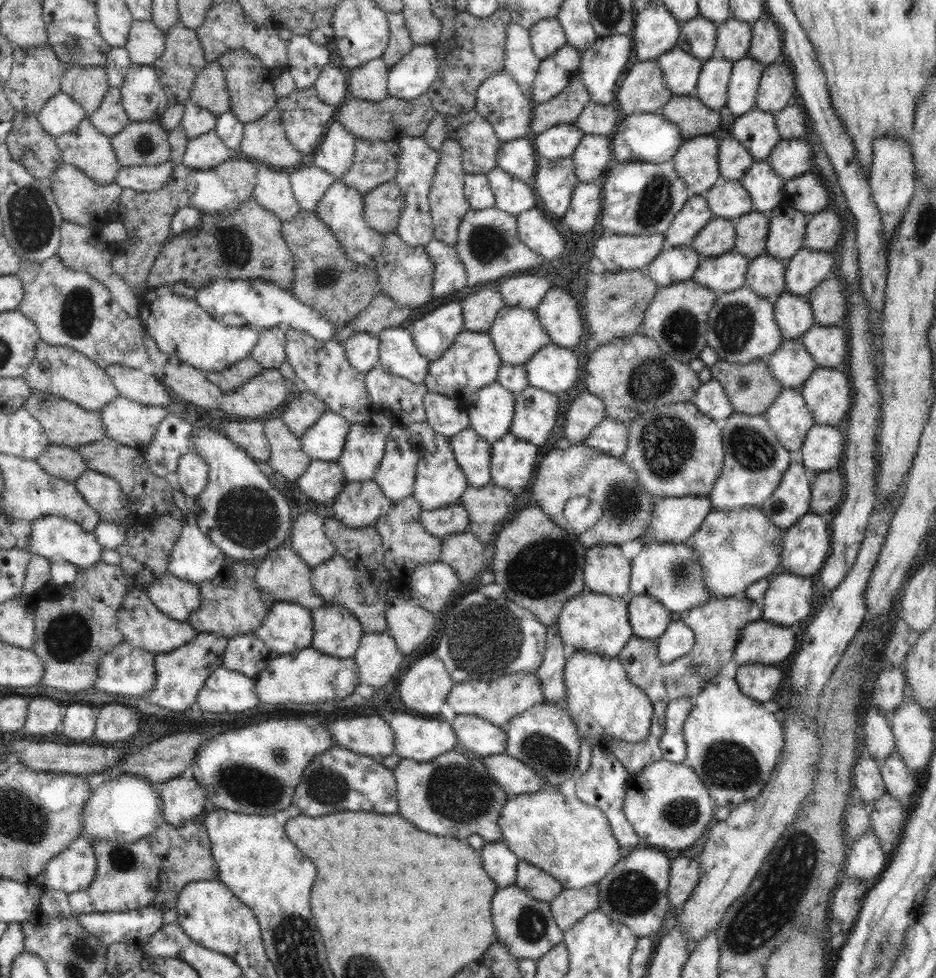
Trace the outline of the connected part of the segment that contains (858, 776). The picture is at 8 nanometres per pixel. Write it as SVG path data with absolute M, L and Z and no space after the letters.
M870 756L858 757L854 766L853 785L854 796L867 804L872 804L880 799L886 792L884 780L881 776L880 765L882 762Z

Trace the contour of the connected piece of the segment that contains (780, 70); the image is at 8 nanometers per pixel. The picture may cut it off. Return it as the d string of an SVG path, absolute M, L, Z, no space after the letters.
M784 63L765 66L757 88L756 108L777 114L784 108L798 105L795 80L791 66Z

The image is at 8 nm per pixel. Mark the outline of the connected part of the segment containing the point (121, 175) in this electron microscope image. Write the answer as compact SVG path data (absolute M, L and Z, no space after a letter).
M171 159L156 166L120 167L114 183L120 188L130 188L143 193L155 191L162 188L162 185L168 181L174 167L176 163Z

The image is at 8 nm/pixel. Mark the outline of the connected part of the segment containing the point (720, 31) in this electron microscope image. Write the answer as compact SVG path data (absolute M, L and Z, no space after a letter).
M730 16L716 27L716 50L712 58L724 58L734 62L748 55L752 36L750 23Z

